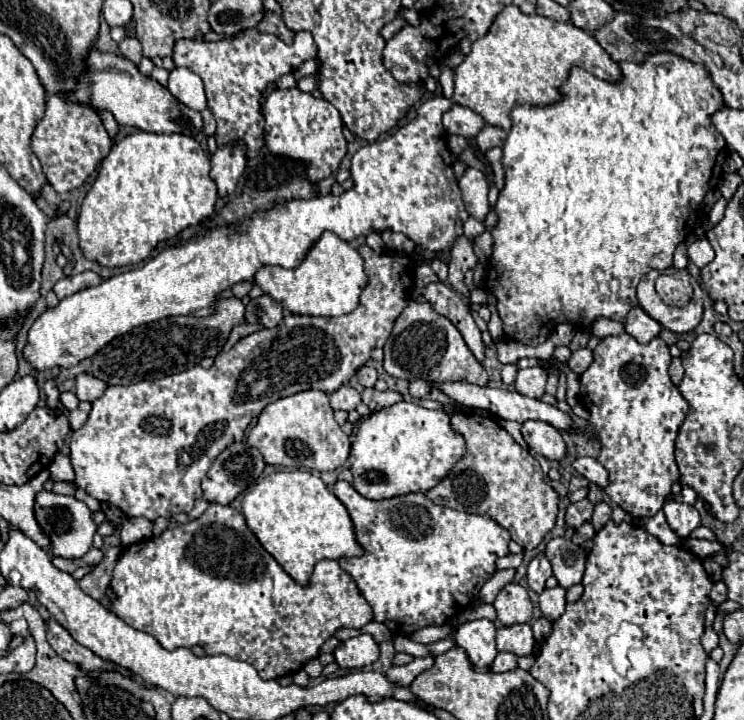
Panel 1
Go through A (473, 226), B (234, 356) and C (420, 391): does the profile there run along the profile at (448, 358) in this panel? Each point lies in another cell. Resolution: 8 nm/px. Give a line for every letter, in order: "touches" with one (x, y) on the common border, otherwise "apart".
A: apart
B: touches (394, 323)
C: touches (420, 379)

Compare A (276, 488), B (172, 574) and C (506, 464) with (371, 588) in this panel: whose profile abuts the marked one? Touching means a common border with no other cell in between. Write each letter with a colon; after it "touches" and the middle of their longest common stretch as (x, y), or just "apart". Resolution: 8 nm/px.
A: touches (352, 526)
B: touches (357, 587)
C: touches (470, 513)

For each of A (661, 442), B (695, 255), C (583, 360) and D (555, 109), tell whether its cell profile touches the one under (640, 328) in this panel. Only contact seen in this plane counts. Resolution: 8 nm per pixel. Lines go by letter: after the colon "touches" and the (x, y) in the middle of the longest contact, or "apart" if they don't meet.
A: touches (638, 340)
B: apart
C: apart
D: touches (628, 312)

